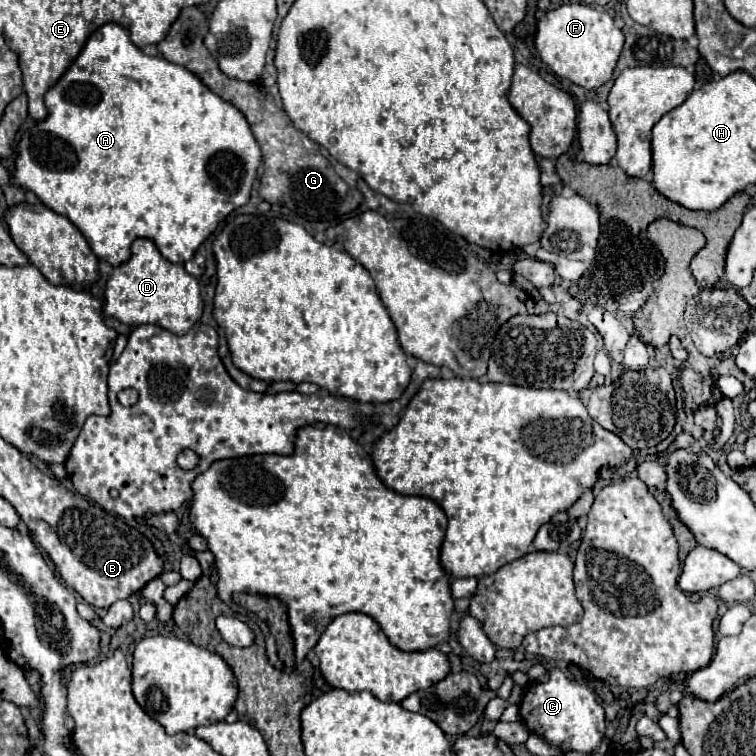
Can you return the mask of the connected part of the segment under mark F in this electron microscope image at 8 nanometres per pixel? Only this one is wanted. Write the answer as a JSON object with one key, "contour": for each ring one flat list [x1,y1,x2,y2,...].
{"contour":[[564,3,548,9,536,29,536,51,540,59,558,77,566,77,584,89,598,89,612,77,622,45,624,33,614,27,614,19,606,11,582,3]]}

